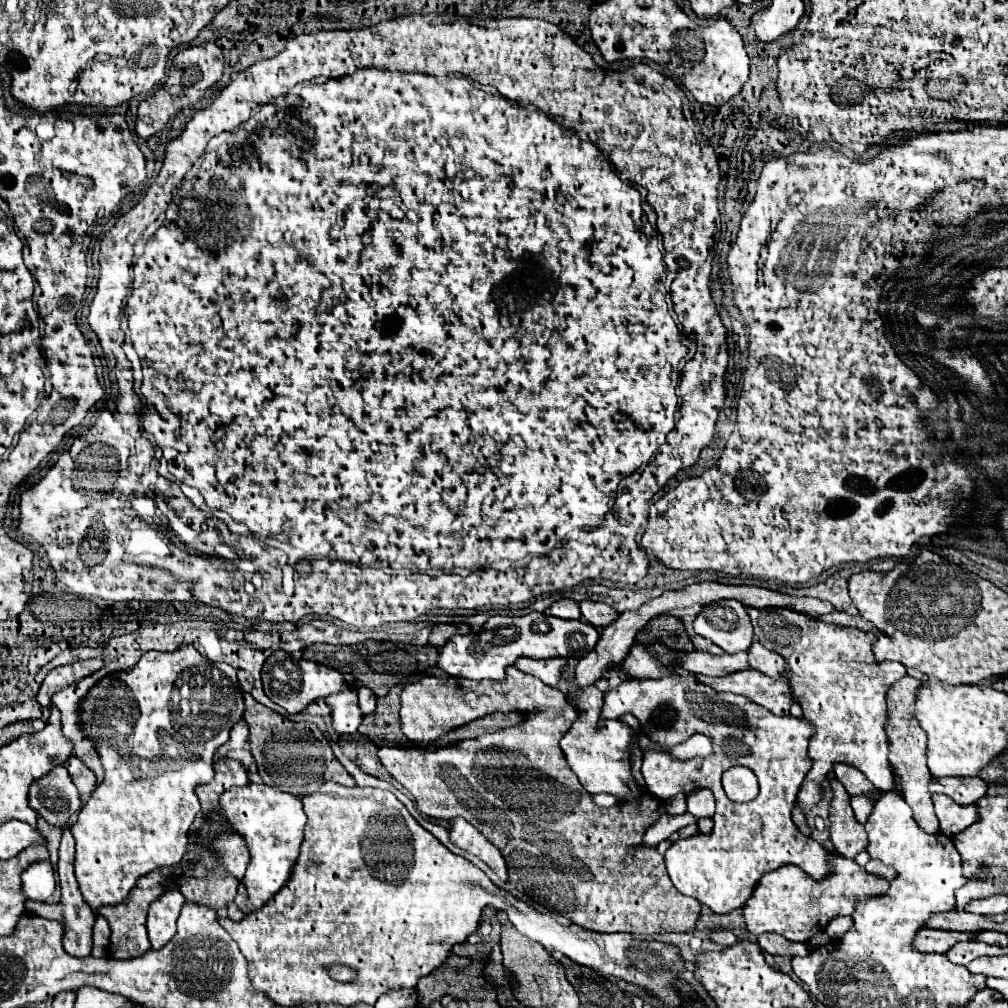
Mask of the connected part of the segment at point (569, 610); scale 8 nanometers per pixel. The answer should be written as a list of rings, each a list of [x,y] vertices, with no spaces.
[[[558,598],[556,602],[552,602],[550,614],[560,616],[560,618],[580,618],[582,616],[580,608],[578,608],[578,602],[574,602],[570,598]]]

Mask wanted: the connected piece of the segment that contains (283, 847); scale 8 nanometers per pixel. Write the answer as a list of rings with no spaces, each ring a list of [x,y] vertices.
[[[248,784],[226,790],[220,798],[220,808],[232,828],[244,838],[250,852],[250,864],[234,900],[244,914],[250,914],[266,904],[266,900],[272,898],[288,880],[304,838],[306,814],[298,796],[266,784]]]

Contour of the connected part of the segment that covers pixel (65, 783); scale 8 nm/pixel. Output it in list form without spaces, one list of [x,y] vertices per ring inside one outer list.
[[[58,766],[50,770],[50,774],[34,780],[28,802],[30,808],[38,812],[38,816],[54,826],[66,826],[70,816],[82,808],[78,790],[64,766]]]

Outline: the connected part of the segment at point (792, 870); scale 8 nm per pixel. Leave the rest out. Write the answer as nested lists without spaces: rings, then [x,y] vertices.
[[[834,854],[834,874],[828,874],[822,882],[814,881],[792,864],[764,874],[744,906],[744,920],[748,932],[754,936],[774,932],[792,942],[808,942],[822,932],[834,916],[850,916],[860,900],[864,902],[866,898],[884,894],[888,888],[890,884],[884,878],[868,874],[854,860]]]

